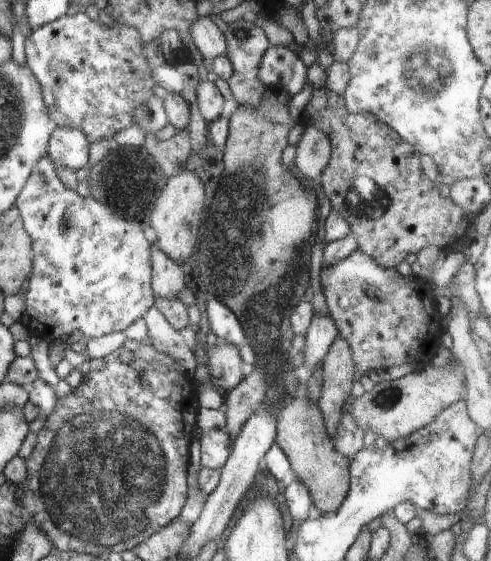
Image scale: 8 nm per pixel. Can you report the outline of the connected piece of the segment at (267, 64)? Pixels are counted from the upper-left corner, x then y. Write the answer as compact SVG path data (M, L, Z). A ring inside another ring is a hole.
M270 45L261 59L258 77L265 86L284 86L284 90L293 96L307 84L307 71L308 67L288 46Z

